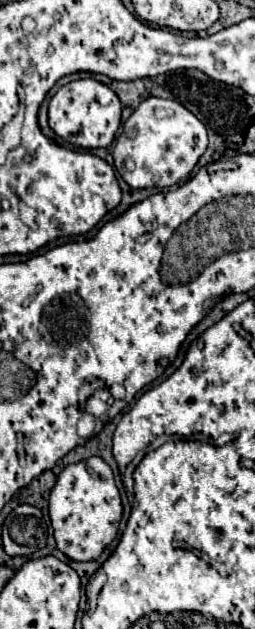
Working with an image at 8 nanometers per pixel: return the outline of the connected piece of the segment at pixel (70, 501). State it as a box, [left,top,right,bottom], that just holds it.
[48,457,122,561]

